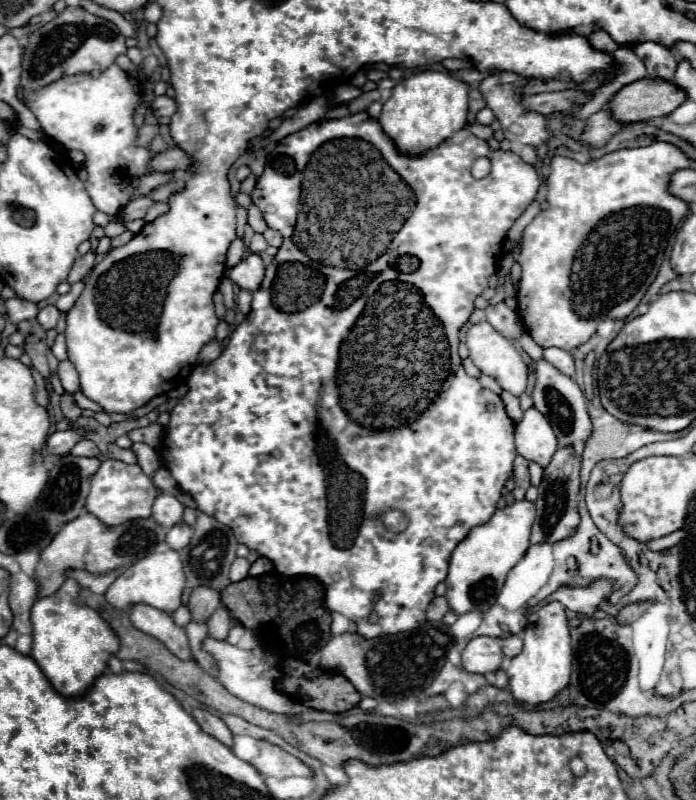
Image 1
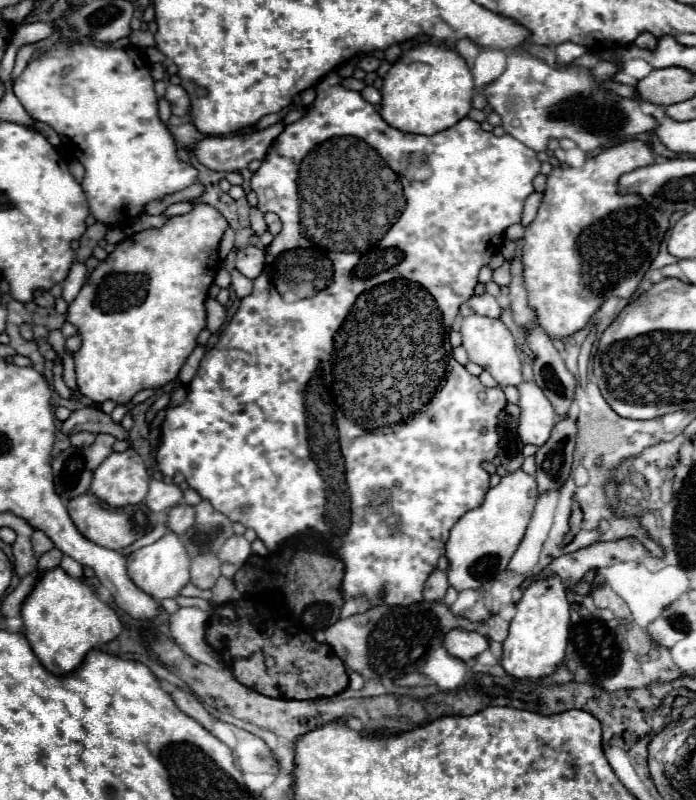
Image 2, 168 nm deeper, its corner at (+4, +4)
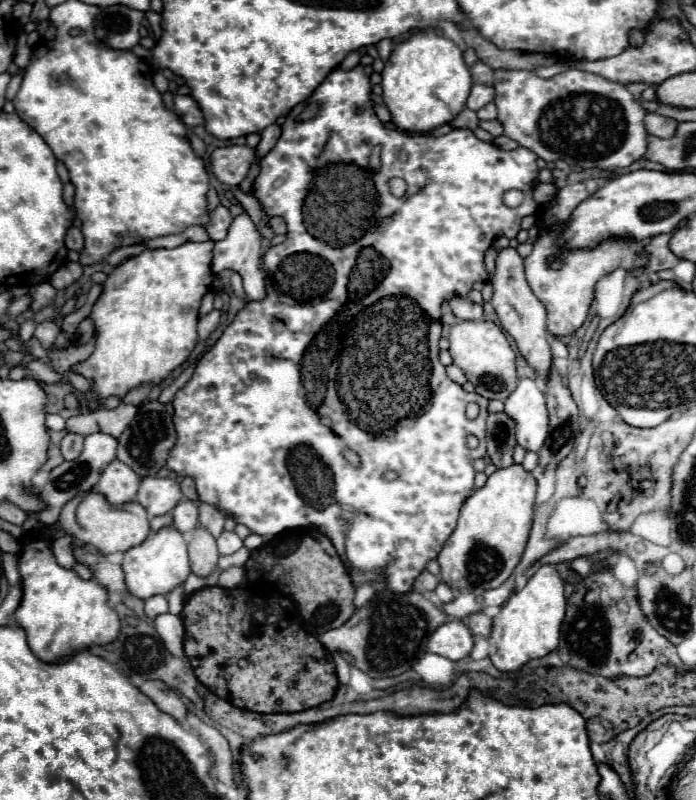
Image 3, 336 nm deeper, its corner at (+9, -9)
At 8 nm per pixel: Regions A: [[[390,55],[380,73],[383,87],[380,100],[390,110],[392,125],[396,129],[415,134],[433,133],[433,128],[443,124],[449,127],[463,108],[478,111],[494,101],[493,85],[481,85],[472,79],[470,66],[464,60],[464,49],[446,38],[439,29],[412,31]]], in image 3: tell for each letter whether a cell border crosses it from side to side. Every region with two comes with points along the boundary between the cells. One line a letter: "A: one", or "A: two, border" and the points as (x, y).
A: two, border (475, 82), (470, 87), (465, 100), (465, 107)

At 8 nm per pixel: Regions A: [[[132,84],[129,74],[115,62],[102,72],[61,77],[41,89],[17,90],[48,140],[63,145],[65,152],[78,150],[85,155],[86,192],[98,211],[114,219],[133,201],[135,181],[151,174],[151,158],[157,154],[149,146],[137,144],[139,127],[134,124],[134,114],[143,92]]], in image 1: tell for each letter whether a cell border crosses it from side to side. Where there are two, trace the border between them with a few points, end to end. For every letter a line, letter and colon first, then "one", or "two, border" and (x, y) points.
A: one

